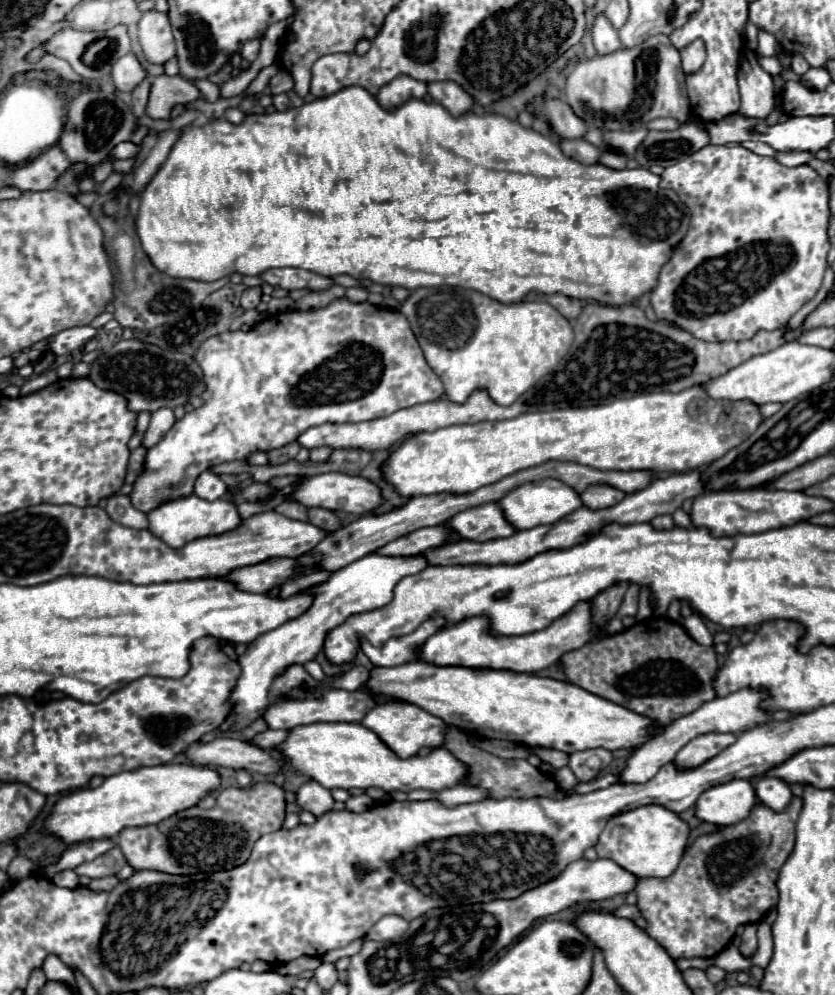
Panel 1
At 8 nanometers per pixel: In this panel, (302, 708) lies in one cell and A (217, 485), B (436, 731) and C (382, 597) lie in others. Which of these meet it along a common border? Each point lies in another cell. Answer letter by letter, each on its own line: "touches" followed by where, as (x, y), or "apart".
A: apart
B: touches (369, 710)
C: touches (264, 709)

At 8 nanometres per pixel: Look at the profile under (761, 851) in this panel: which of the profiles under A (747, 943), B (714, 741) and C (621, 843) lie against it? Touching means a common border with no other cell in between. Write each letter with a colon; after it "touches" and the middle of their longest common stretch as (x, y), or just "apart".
A: touches (750, 923)
B: apart
C: touches (671, 872)

